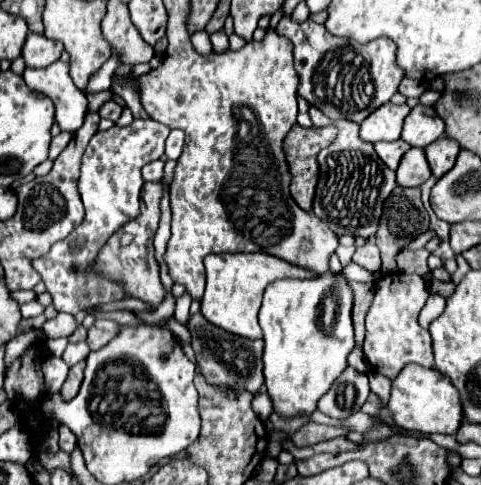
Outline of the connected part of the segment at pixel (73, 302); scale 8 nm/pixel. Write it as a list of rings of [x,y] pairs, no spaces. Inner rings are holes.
[[[151,118],[133,120],[125,128],[115,124],[105,132],[97,132],[87,144],[79,176],[79,194],[85,204],[85,220],[79,224],[79,228],[75,228],[75,232],[71,232],[71,236],[53,244],[45,256],[33,260],[33,268],[41,274],[47,292],[53,296],[53,306],[57,312],[77,314],[87,306],[101,306],[125,296],[121,284],[87,274],[85,268],[95,260],[107,238],[119,226],[139,214],[139,192],[143,186],[141,168],[147,162],[163,156],[169,132],[171,128]]]

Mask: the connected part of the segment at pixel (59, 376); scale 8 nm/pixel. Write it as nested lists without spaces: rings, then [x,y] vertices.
[[[49,356],[43,360],[43,376],[45,376],[45,388],[47,392],[59,392],[65,378],[67,378],[67,372],[69,372],[69,366],[61,360],[61,358],[55,358],[55,356]]]

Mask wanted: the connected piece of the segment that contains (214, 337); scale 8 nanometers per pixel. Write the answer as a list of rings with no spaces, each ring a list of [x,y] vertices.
[[[201,314],[191,316],[187,322],[187,328],[191,328],[191,334],[193,334],[191,346],[195,350],[201,374],[209,384],[221,384],[233,390],[247,390],[247,392],[257,392],[263,386],[265,382],[263,362],[261,362],[263,340],[241,338],[217,326],[209,326],[209,322]]]

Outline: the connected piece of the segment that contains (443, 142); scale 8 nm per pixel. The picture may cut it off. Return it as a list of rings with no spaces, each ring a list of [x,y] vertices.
[[[441,136],[439,140],[431,142],[427,148],[425,148],[425,154],[427,154],[427,162],[431,166],[431,172],[435,178],[441,178],[445,172],[449,172],[457,160],[457,154],[459,154],[459,144],[447,136]]]

